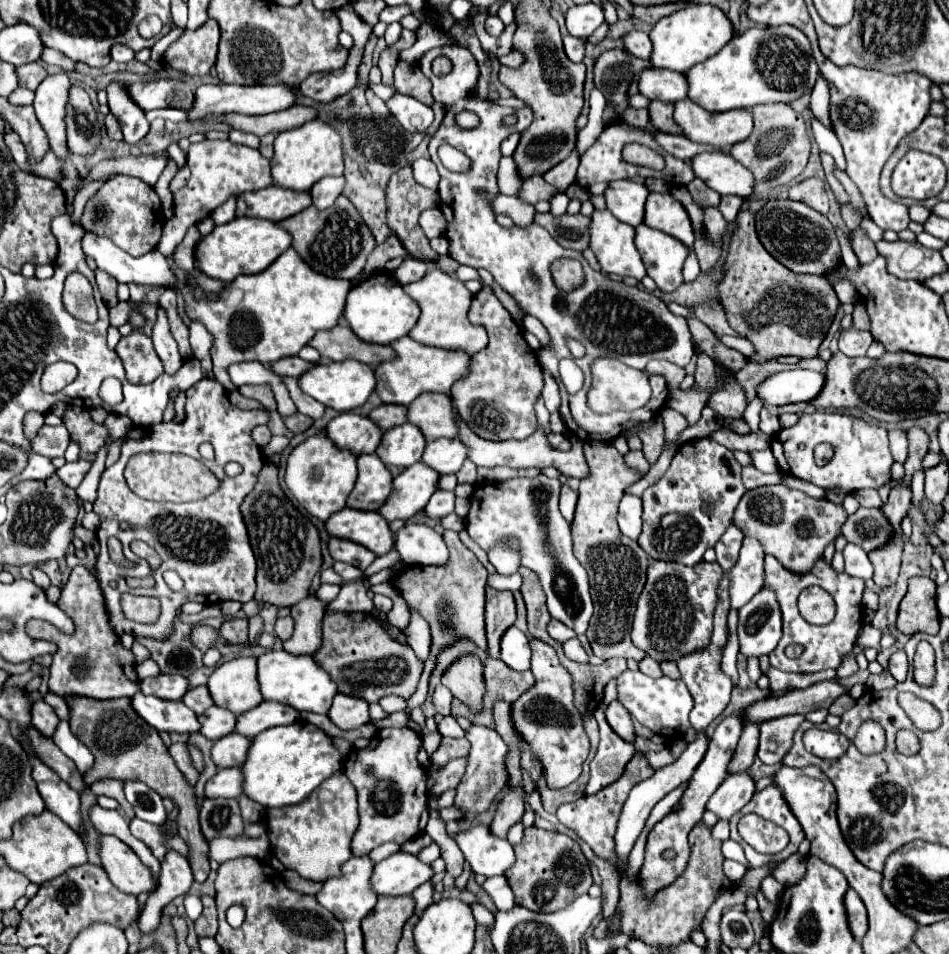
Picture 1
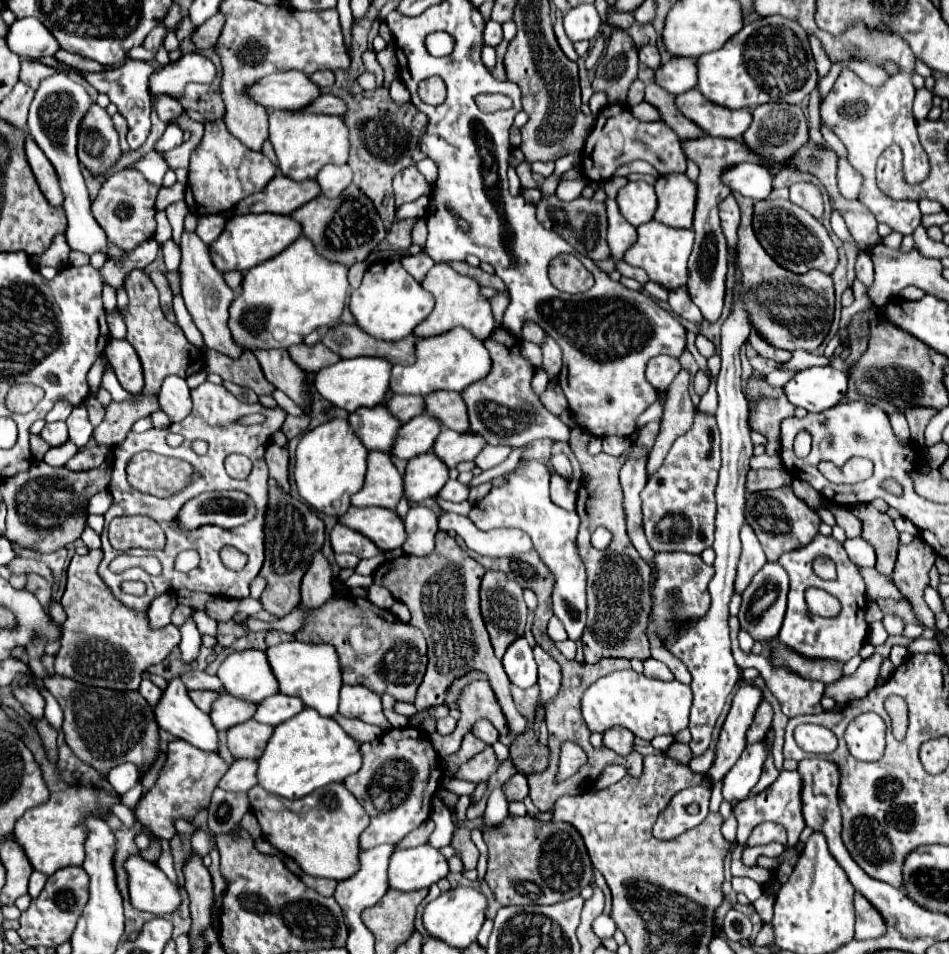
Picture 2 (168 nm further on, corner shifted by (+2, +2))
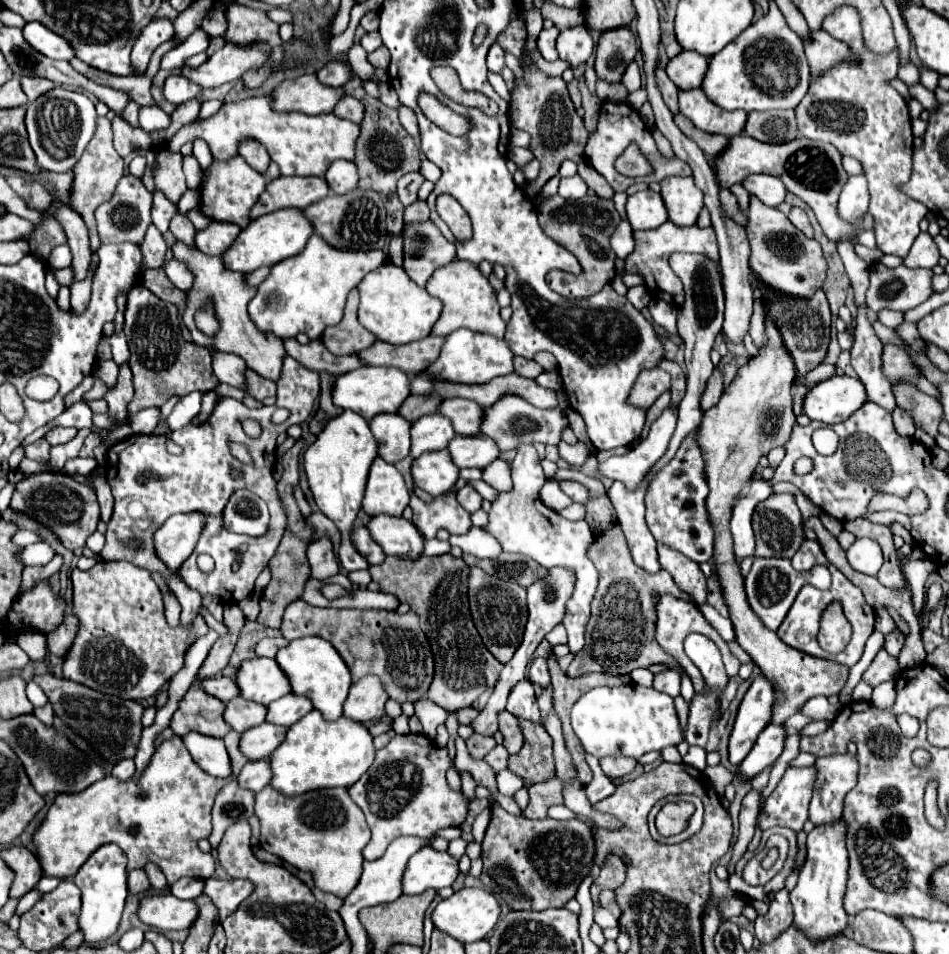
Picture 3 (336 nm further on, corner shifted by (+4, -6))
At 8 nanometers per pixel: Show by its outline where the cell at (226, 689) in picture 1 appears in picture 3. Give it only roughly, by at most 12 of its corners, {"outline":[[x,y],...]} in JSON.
{"outline":[[273,658],[245,660],[235,682],[263,706],[291,692]]}

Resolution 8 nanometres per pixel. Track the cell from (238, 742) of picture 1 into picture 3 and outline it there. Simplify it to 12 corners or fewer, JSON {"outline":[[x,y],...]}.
{"outline":[[269,722],[243,732],[239,750],[265,760],[283,742],[285,726]]}

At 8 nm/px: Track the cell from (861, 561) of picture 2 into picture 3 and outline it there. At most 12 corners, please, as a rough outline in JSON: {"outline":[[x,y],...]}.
{"outline":[[859,538],[847,550],[857,572],[875,576],[883,564],[877,542]]}

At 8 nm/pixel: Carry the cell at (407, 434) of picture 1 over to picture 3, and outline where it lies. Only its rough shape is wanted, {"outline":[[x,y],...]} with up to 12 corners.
{"outline":[[439,412],[411,426],[411,456],[445,450],[455,436]]}

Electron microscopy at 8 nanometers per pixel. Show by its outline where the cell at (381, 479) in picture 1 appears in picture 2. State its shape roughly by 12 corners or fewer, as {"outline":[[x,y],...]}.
{"outline":[[369,452],[357,508],[393,510],[403,476],[387,452]]}

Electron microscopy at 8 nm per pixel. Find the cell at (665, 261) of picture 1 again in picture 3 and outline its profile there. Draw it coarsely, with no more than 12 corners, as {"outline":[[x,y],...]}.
{"outline":[[665,222],[639,230],[625,268],[651,296],[683,304],[681,280],[669,268],[673,252],[719,260],[711,226]]}

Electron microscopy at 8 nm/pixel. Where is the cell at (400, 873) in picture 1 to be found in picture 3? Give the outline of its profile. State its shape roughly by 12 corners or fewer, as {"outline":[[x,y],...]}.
{"outline":[[431,846],[409,858],[403,894],[451,886],[457,860]]}

